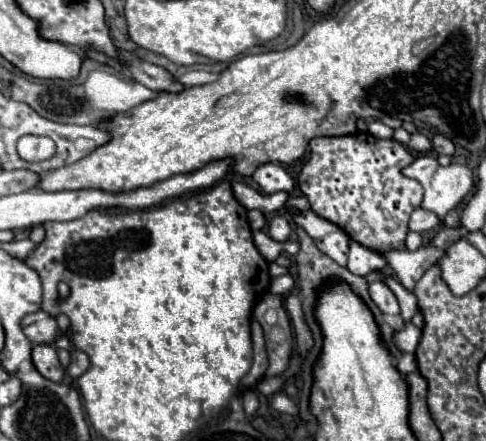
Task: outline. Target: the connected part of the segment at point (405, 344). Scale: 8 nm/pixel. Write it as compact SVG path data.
M406 323L406 327L394 335L394 341L396 341L398 349L402 349L406 353L414 353L420 343L420 335L422 335L420 329L416 329L412 323Z

